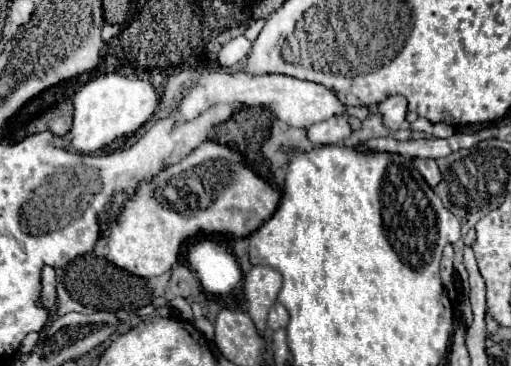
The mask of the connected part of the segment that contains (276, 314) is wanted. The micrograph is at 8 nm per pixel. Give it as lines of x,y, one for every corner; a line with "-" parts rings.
274,303
274,307
270,309
270,315
268,315
268,327
272,331
276,329
284,329
288,325
288,311
284,309
282,303

